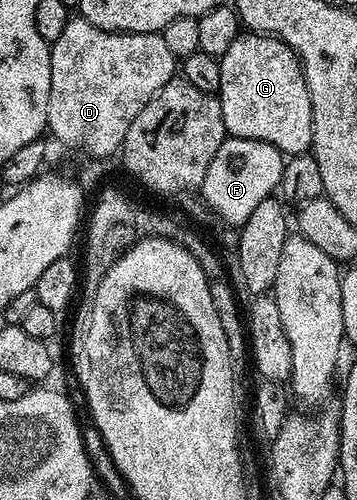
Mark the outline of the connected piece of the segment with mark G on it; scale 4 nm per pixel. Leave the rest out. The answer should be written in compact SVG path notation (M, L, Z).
M241 32L218 61L222 68L218 97L222 104L224 128L231 137L274 144L274 148L278 148L285 156L311 151L312 105L310 92L304 83L304 67L299 56L281 38L273 38L270 34Z

